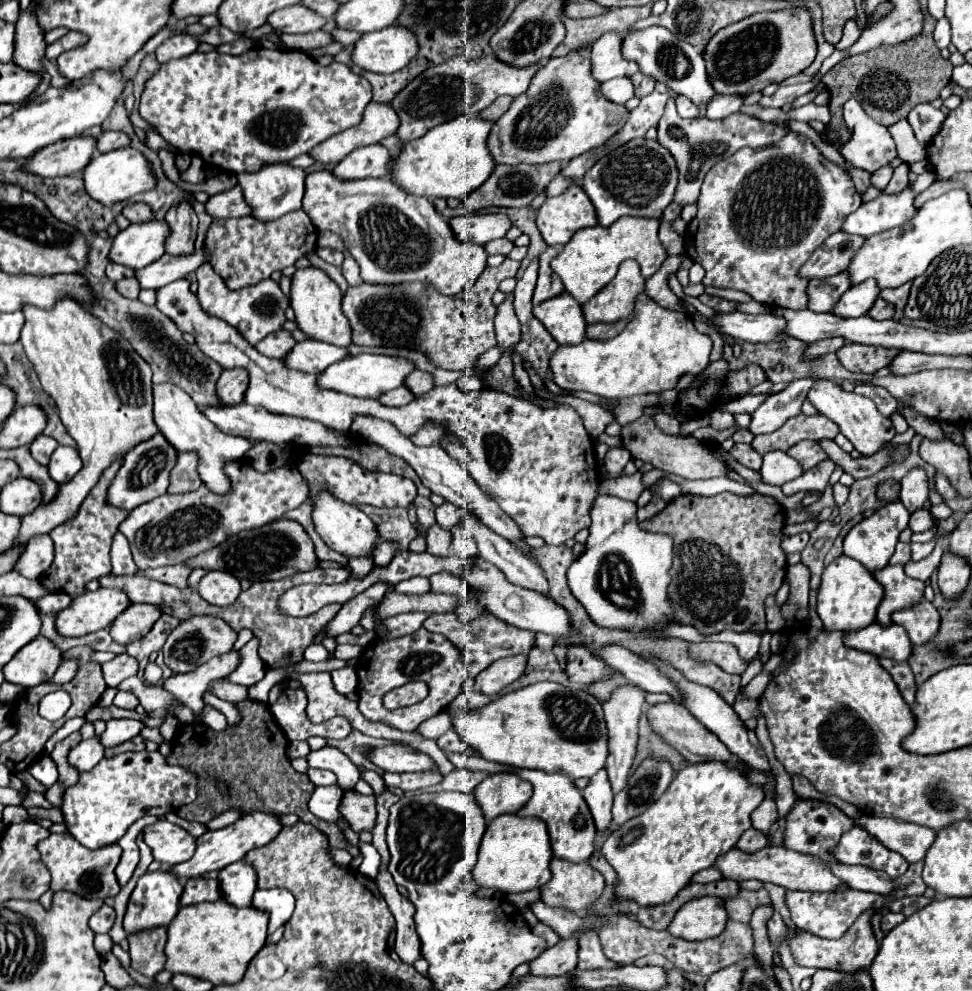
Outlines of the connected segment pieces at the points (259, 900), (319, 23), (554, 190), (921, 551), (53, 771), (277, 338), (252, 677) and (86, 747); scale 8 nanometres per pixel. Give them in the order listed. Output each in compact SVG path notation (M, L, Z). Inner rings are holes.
M258 889L254 893L252 905L256 909L268 911L270 913L270 925L268 925L269 935L274 933L280 925L284 925L292 913L294 913L294 897L290 895L288 889Z
M300 3L274 11L272 15L268 15L266 21L272 25L274 31L280 31L280 33L310 33L310 31L322 29L326 23L322 15L306 9Z
M558 175L558 177L556 177L556 179L546 187L544 193L546 193L546 197L554 197L554 195L560 195L560 193L562 193L566 187L570 187L570 185L572 185L572 183L564 181L562 175Z
M930 541L930 543L910 543L912 545L912 561L920 561L920 559L924 559L928 553L932 553L932 549L934 549L934 541Z
M40 755L40 759L36 759L36 763L32 763L28 771L34 779L38 779L46 787L52 787L58 781L58 769L50 755Z
M284 329L272 333L272 335L266 335L260 343L256 343L256 351L260 351L262 355L266 357L274 357L274 359L282 359L288 355L288 351L296 345L296 341L292 339L292 335Z
M256 639L248 641L248 643L238 651L240 663L238 663L236 671L232 671L232 675L226 677L230 683L240 683L240 685L244 685L244 687L250 687L250 685L258 683L258 681L264 677L266 667L264 667L264 663L256 657L256 651L258 651L258 641L256 641Z
M92 737L88 741L82 741L78 747L74 747L68 755L68 763L78 771L90 771L98 765L98 761L104 757L104 747L100 745L98 737Z

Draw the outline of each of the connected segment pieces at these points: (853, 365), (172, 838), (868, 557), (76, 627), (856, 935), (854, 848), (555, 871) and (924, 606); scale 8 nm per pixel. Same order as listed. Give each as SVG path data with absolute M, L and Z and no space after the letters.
M848 343L844 345L836 355L840 363L852 371L852 373L866 373L874 375L876 371L888 367L892 359L900 351L896 349L886 349L886 347L872 347L872 345L860 345L860 343Z
M160 819L154 825L146 827L144 841L152 849L156 861L170 865L192 859L196 849L196 839L186 829L166 819Z
M902 501L886 503L874 515L864 517L860 523L856 523L850 529L850 533L844 539L844 555L860 561L868 571L876 571L880 567L886 567L888 565L888 559L892 557L894 547L898 543L898 535L902 533L902 529L908 527L908 519L910 519L910 513L902 505Z
M100 587L72 599L72 603L58 613L56 629L60 635L80 637L108 627L126 607L130 599L120 589Z
M872 909L862 913L856 923L846 931L844 937L840 939L822 939L816 935L810 935L806 931L800 931L800 935L796 935L790 941L790 949L792 955L796 959L798 965L804 967L816 967L816 969L834 969L834 971L842 971L842 973L852 973L852 971L860 971L860 969L868 969L878 953L878 943L872 935L872 927L870 927L870 917L872 917Z
M852 827L850 831L846 831L846 835L840 837L840 843L832 847L832 853L840 863L878 869L888 873L892 879L908 869L908 861L900 853L886 849L862 827Z
M550 861L552 879L540 889L540 897L550 907L566 907L582 915L604 891L604 877L588 863Z
M928 601L916 603L916 607L906 607L904 611L896 611L896 615L892 615L892 621L906 629L914 645L930 641L940 627L940 615Z

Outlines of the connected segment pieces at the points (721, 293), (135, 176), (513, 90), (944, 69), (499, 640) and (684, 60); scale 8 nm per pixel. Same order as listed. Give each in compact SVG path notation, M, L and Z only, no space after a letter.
M707 286L705 287L705 293L740 303L752 301L752 298L748 294L733 289L719 289Z
M130 147L108 151L108 153L96 153L90 159L88 167L84 167L82 179L84 179L86 193L92 199L96 199L98 203L102 203L104 207L110 207L120 201L128 201L136 193L148 191L156 185L156 177L150 169L150 163L142 157L142 153L138 153L136 149L130 149Z
M456 55L440 65L428 67L424 73L414 77L400 93L394 95L390 101L392 109L396 111L400 119L400 127L396 129L396 137L400 139L402 147L412 141L422 137L426 131L430 131L434 125L446 123L458 115L468 115L468 113L480 113L486 109L494 99L500 95L510 95L518 97L522 95L534 73L538 71L540 65L530 65L524 69L510 67L502 61L498 61L494 55L486 55L480 59L466 59L462 55Z
M924 17L924 31L916 39L902 43L898 47L878 47L874 51L852 55L834 65L822 79L830 93L830 127L840 135L848 133L846 123L842 119L842 105L848 99L858 99L864 111L878 121L880 125L894 125L908 117L910 109L918 103L930 103L940 97L940 89L950 83L952 63L940 55L940 49L934 45L932 31L936 27L936 19Z
M484 611L484 615L476 621L472 621L472 623L460 623L454 613L430 615L424 621L424 627L430 633L444 635L460 653L466 653L466 667L468 667L470 677L476 677L480 671L484 671L486 667L490 667L494 661L498 661L502 657L520 655L520 653L526 655L534 645L534 633L532 631L510 627L508 623L504 623L504 621L496 619L494 615L490 615L488 611Z
M648 27L642 31L632 31L630 35L624 37L622 49L626 59L632 59L640 65L642 73L654 77L656 81L662 81L670 91L688 97L692 103L696 103L696 107L700 107L700 111L704 111L712 101L712 97L716 95L714 87L708 83L708 73L702 53L694 49L690 43L680 41L664 27Z

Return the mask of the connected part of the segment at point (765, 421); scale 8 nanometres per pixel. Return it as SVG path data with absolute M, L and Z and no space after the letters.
M804 377L792 381L782 393L770 395L754 413L750 421L750 431L752 435L760 433L772 433L776 431L782 423L786 423L790 417L800 413L802 401L808 393L808 389L814 385L814 377Z

